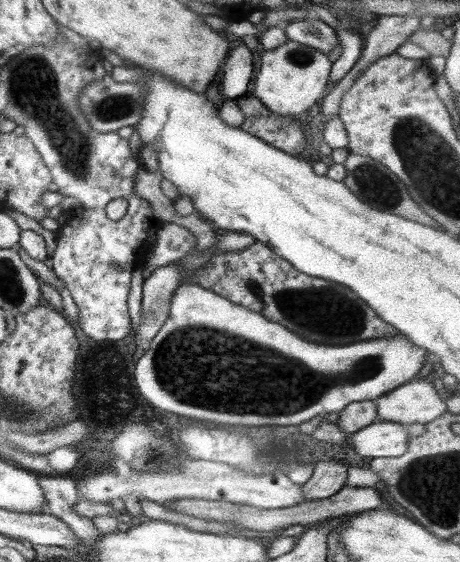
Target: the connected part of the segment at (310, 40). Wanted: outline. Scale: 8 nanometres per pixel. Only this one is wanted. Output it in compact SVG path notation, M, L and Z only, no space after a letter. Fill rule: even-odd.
M309 18L294 20L285 27L284 32L289 40L312 47L327 55L339 43L335 29L324 21Z

